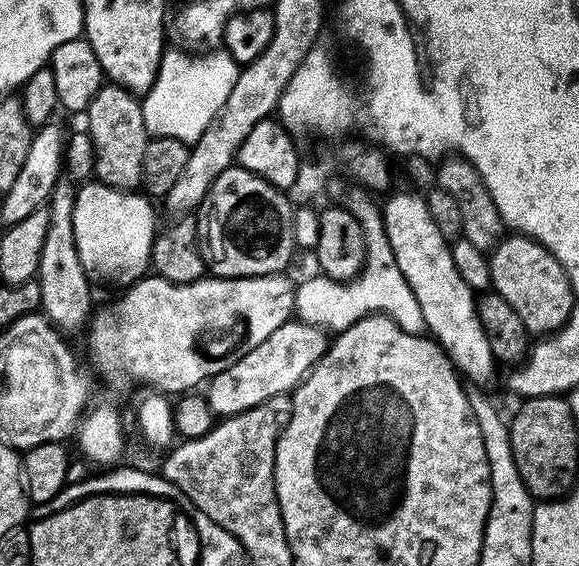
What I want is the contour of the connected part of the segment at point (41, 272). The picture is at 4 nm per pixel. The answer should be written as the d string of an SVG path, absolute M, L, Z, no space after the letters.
M59 179L48 201L48 234L44 234L44 250L40 250L40 266L36 277L42 299L41 311L47 320L63 334L87 327L92 316L90 287L92 281L76 254L76 236L72 234L72 210L76 206L75 185L69 179Z

